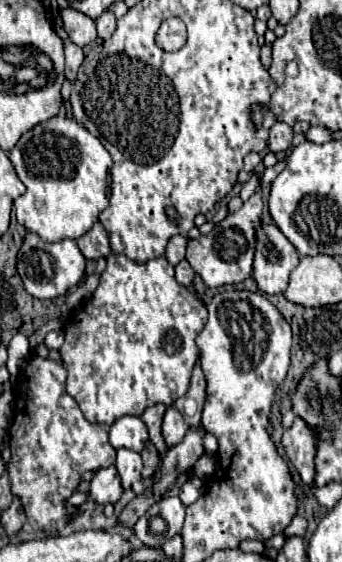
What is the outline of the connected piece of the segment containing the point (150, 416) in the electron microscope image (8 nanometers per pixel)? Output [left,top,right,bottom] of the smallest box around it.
[141,404,167,458]

